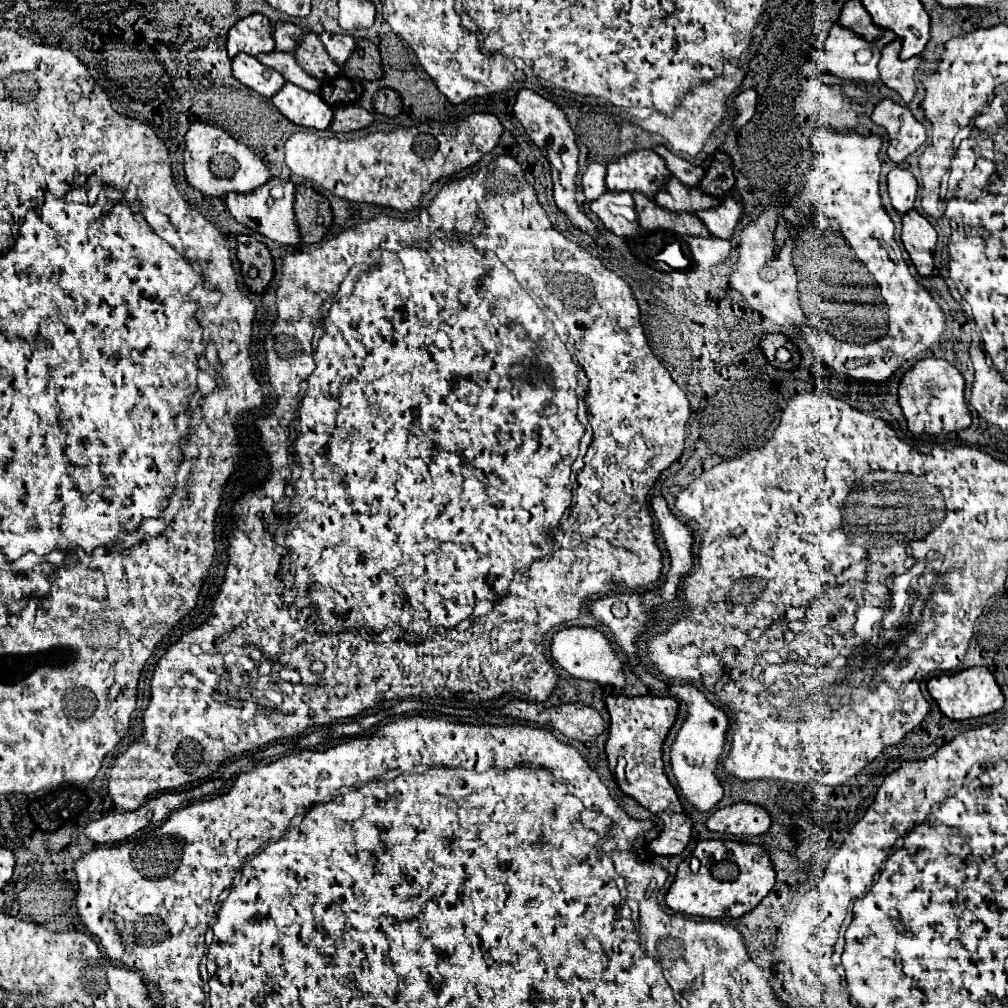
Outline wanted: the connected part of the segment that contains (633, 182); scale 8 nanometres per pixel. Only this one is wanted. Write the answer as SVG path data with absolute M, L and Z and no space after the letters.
M642 149L606 165L606 187L608 191L642 191L652 197L668 175L664 159L654 151Z

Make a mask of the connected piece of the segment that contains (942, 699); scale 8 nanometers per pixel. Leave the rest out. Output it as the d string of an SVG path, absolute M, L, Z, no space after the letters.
M970 667L970 669L962 669L958 673L934 677L934 679L928 681L928 691L930 691L932 699L938 703L940 711L946 717L956 719L956 721L972 719L972 717L980 717L980 715L988 715L988 713L996 713L998 709L1004 707L1002 689L996 683L992 671L986 669L986 667Z

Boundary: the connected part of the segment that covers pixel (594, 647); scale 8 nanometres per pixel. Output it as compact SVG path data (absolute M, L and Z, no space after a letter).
M570 627L554 633L550 643L550 655L556 661L558 667L562 667L566 673L570 673L576 679L596 681L600 685L614 685L618 689L624 687L624 675L622 675L622 663L614 655L610 641L596 629L590 627Z

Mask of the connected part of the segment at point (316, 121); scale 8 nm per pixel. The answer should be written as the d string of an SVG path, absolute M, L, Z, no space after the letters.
M284 83L284 87L272 95L270 101L286 119L296 125L326 129L332 121L332 109L316 93L304 91L292 83Z

